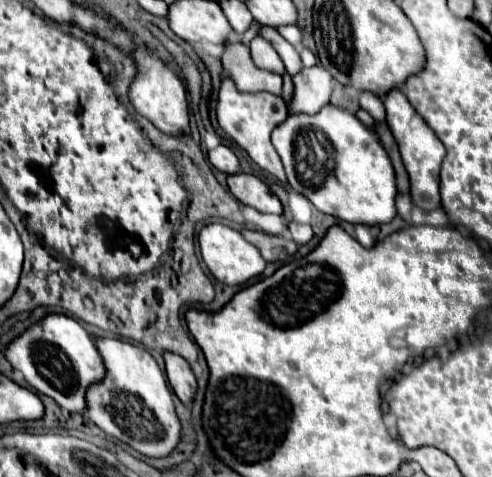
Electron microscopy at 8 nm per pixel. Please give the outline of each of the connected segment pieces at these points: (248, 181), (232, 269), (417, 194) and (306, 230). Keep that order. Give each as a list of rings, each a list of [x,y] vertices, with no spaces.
[[[248,173],[230,175],[228,189],[240,203],[248,207],[254,207],[262,213],[276,213],[276,215],[282,213],[280,199],[256,175],[248,175]]]
[[[220,223],[206,225],[198,235],[198,243],[200,243],[200,251],[202,251],[202,259],[204,259],[206,267],[224,285],[242,285],[264,273],[266,261],[262,259],[258,249],[254,245],[250,245],[238,231],[234,231],[226,225],[220,225]]]
[[[398,89],[390,91],[384,97],[384,107],[386,107],[386,123],[396,139],[402,163],[408,171],[410,177],[410,195],[416,207],[420,207],[422,211],[434,211],[440,207],[440,193],[438,193],[438,185],[440,185],[440,165],[444,159],[444,145],[440,143],[440,139],[436,137],[436,133],[432,133],[432,129],[422,123],[422,117],[410,107],[410,101],[406,99],[406,95]]]
[[[290,223],[290,235],[292,235],[292,239],[296,241],[296,245],[306,245],[306,243],[312,239],[314,231],[312,231],[312,227],[310,227],[310,225]]]

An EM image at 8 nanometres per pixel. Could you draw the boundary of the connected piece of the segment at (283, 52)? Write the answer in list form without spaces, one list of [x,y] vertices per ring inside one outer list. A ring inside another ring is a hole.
[[[262,27],[260,35],[272,43],[272,47],[274,47],[276,53],[280,55],[280,59],[284,61],[284,67],[286,67],[286,71],[288,71],[290,75],[296,75],[296,73],[304,67],[302,61],[300,61],[298,51],[296,51],[278,31],[274,31],[272,27]]]

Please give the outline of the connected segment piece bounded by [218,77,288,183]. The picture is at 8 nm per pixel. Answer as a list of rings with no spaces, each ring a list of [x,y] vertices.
[[[222,77],[222,89],[218,99],[218,123],[220,127],[250,155],[250,159],[264,171],[278,177],[282,183],[286,183],[282,161],[270,141],[272,129],[278,127],[286,119],[288,107],[282,97],[270,95],[270,93],[238,93],[234,83],[228,77]]]

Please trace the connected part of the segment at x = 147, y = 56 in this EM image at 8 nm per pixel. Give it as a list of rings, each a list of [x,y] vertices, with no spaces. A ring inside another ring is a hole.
[[[136,47],[134,49],[134,59],[138,67],[138,75],[130,87],[130,99],[132,105],[140,115],[150,119],[162,133],[166,135],[180,135],[188,133],[188,105],[186,105],[186,91],[178,75],[168,69],[154,51],[146,47]]]

